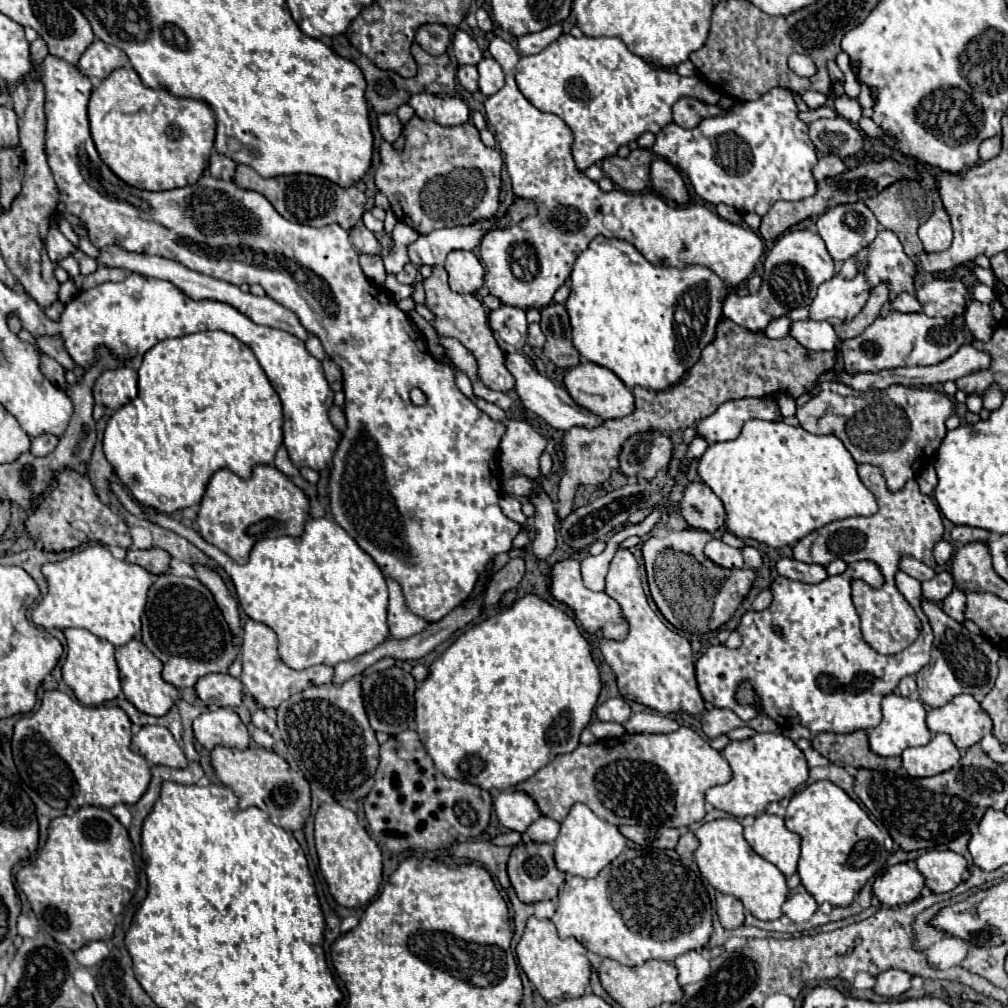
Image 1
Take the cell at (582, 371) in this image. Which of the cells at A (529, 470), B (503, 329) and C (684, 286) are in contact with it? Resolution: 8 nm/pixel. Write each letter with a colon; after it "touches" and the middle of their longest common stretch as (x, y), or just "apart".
A: apart
B: apart
C: touches (609, 370)

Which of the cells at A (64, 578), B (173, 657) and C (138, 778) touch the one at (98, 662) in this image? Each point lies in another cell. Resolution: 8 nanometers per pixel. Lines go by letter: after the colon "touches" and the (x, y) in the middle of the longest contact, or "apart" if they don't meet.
A: touches (92, 633)
B: apart
C: touches (86, 704)

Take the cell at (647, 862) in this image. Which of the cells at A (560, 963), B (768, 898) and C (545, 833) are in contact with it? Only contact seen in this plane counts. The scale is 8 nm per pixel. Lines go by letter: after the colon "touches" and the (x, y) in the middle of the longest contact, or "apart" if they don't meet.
A: touches (568, 936)
B: touches (701, 876)
C: apart

